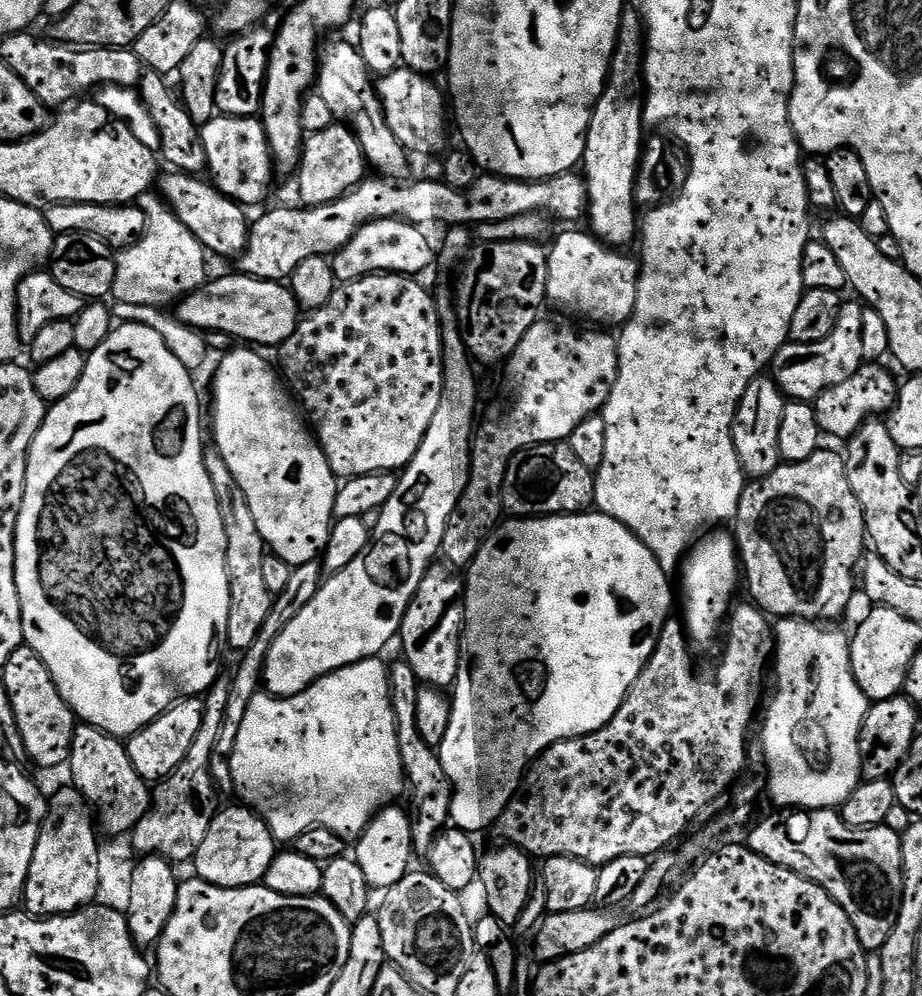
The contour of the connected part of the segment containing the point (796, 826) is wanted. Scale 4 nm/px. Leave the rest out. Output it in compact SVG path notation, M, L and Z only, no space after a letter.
M831 808L772 811L776 812L751 825L753 828L746 839L747 847L753 848L759 856L766 857L770 862L822 885L836 899L838 906L846 910L865 952L879 953L886 938L890 938L890 930L894 930L894 922L898 922L898 910L902 906L904 871L901 833L895 832L885 823L873 828L855 828L846 823L839 811Z

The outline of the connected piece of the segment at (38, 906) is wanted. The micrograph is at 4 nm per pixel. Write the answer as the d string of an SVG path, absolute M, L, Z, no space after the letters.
M75 786L67 787L58 789L47 801L48 812L40 827L34 862L30 862L30 874L24 887L23 907L41 918L79 912L95 901L98 890L98 828L84 795Z

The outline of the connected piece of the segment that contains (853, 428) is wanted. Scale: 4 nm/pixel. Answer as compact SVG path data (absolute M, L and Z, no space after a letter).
M865 362L859 370L850 374L846 382L838 382L830 390L816 397L814 407L818 414L820 431L825 437L837 436L840 442L847 441L860 427L873 418L880 418L896 403L898 380L884 369L880 362Z

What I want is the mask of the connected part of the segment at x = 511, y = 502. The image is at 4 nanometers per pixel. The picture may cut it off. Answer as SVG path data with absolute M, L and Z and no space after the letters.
M567 442L555 444L539 444L533 448L514 454L508 463L504 479L504 511L516 518L535 518L538 516L562 516L587 512L593 507L596 499L596 478L582 462L578 462L574 450L570 450Z

